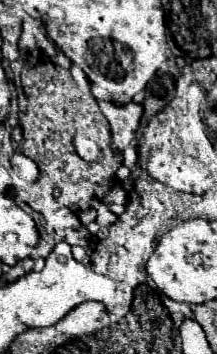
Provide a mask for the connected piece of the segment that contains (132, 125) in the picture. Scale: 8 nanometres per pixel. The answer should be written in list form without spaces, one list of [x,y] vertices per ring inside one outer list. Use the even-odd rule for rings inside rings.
[[[100,102],[100,110],[110,126],[110,148],[120,154],[124,148],[138,142],[140,120],[143,114],[141,104],[110,104]]]

